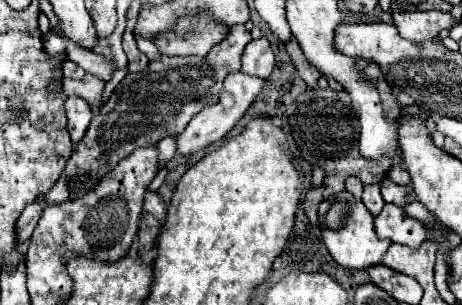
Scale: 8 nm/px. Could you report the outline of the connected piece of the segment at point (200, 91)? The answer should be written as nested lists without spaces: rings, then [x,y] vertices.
[[[232,25],[230,33],[224,41],[220,41],[206,57],[158,57],[150,61],[146,71],[128,73],[118,87],[112,91],[110,99],[100,107],[100,111],[92,117],[92,123],[78,143],[78,149],[72,153],[64,173],[54,183],[54,187],[44,195],[46,201],[30,203],[28,213],[22,213],[16,227],[16,237],[20,239],[20,247],[26,249],[34,227],[38,225],[42,209],[48,205],[72,201],[76,197],[92,191],[98,181],[110,173],[122,159],[126,159],[136,147],[140,137],[140,147],[158,145],[160,139],[168,135],[178,135],[190,123],[190,119],[200,113],[204,107],[210,107],[218,101],[224,79],[230,73],[240,69],[240,57],[244,47],[250,43],[250,33],[244,25]]]

